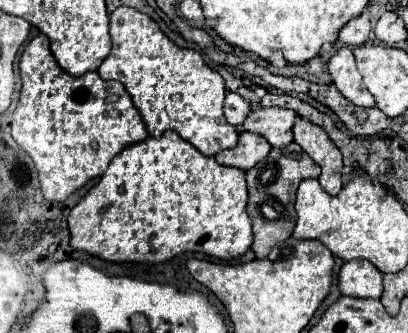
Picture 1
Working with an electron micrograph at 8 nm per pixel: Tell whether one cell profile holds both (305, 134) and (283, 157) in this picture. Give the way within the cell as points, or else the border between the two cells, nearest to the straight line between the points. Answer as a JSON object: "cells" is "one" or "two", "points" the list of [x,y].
{"cells":"two","points":[[293,141],[321,168],[321,174],[318,179]]}

